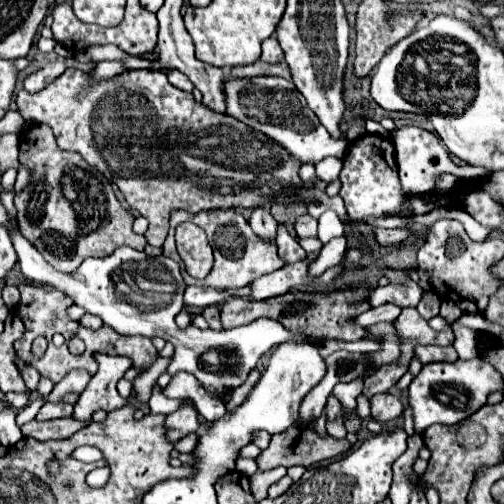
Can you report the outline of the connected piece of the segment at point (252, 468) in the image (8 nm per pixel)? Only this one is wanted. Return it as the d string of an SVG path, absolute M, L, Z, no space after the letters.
M238 458L236 460L236 470L242 472L242 474L246 474L246 476L252 476L258 470L258 466L256 466L254 458Z

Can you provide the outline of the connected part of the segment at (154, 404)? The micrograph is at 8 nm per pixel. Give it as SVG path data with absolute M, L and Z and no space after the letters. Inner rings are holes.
M154 386L154 392L152 392L152 398L148 400L148 406L150 406L150 414L172 414L176 412L178 408L182 408L186 400L168 400L158 386Z

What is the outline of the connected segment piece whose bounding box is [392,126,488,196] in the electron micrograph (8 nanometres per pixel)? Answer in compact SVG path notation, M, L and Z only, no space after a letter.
M400 126L392 132L392 140L394 140L394 148L396 148L396 164L400 170L402 188L406 188L406 192L410 192L410 194L424 196L426 192L432 192L436 186L436 180L442 174L454 174L462 180L480 180L482 176L488 176L488 172L484 168L474 168L468 164L456 164L450 158L448 150L444 150L444 144L440 142L440 138L434 132L428 132L424 128Z

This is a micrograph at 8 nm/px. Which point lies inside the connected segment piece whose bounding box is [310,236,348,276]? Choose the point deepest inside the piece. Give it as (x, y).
(331, 253)

